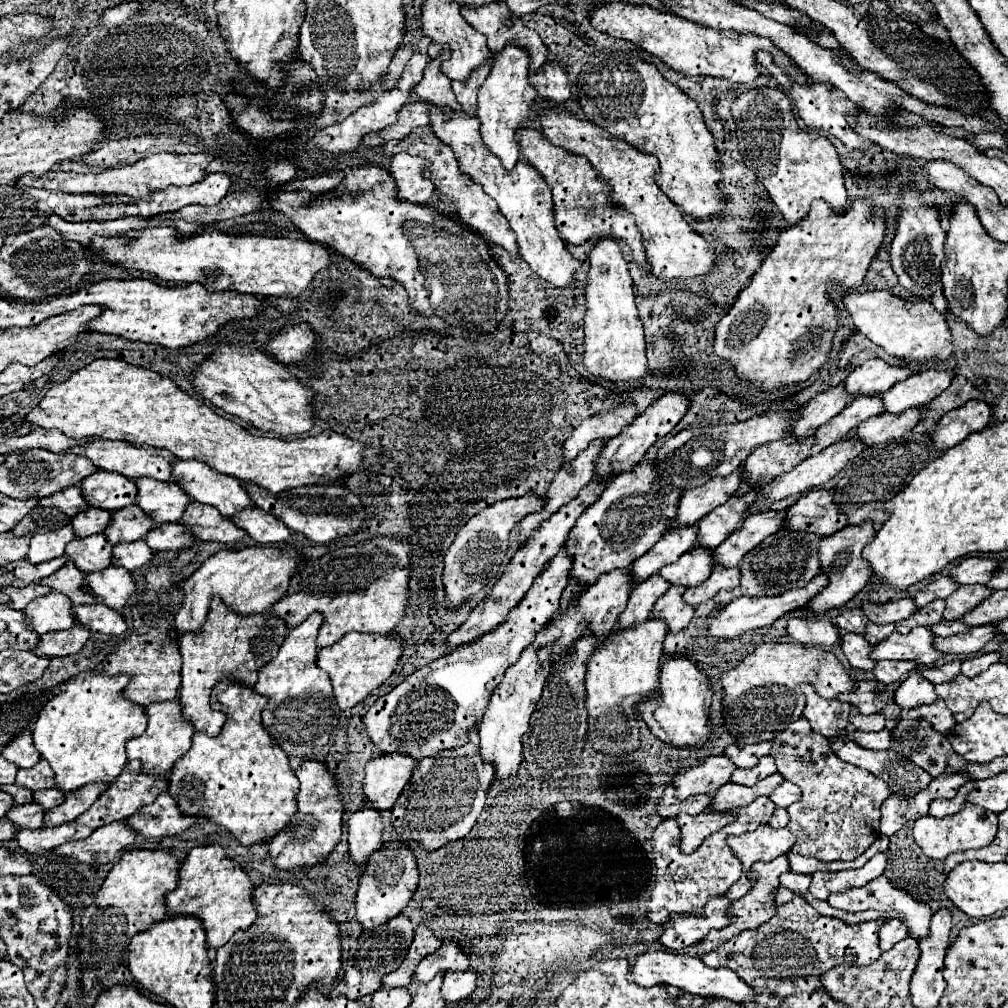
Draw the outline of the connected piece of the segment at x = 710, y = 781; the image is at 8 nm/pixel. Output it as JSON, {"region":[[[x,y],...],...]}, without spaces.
{"region":[[[709,756],[703,764],[685,768],[673,778],[673,786],[677,788],[677,798],[685,800],[693,794],[707,794],[711,796],[723,784],[731,782],[731,774],[735,764],[729,756]]]}

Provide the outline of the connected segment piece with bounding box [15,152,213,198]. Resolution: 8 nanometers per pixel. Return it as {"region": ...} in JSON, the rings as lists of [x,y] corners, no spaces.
{"region":[[[199,152],[199,154],[151,154],[139,162],[127,164],[123,168],[107,168],[99,174],[77,174],[77,172],[57,172],[51,170],[47,176],[35,178],[35,176],[19,176],[15,184],[19,186],[37,186],[37,188],[51,188],[51,190],[63,190],[71,194],[127,194],[127,196],[141,196],[145,198],[151,190],[161,190],[165,186],[191,186],[205,178],[205,166],[213,160],[211,154]]]}

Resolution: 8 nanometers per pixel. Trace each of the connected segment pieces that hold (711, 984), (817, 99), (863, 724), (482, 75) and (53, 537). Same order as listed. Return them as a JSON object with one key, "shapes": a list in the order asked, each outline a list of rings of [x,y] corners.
{"shapes":[[[[661,950],[645,952],[637,958],[635,966],[631,968],[633,982],[641,986],[655,986],[655,984],[671,984],[685,992],[693,992],[697,996],[711,996],[711,998],[725,998],[733,1002],[751,1002],[753,990],[733,972],[727,968],[707,968],[701,958],[691,958],[683,954],[671,954]]],[[[809,78],[805,85],[793,82],[789,93],[794,101],[793,104],[795,104],[797,110],[799,110],[799,118],[801,118],[807,126],[813,126],[815,130],[819,130],[819,132],[823,132],[823,134],[835,136],[837,140],[841,140],[841,142],[845,144],[847,152],[873,148],[873,142],[863,140],[863,138],[855,132],[855,128],[853,128],[853,118],[857,116],[857,108],[855,108],[855,104],[853,104],[841,90],[833,88],[833,86],[827,84],[827,82],[813,82],[813,80]]],[[[851,708],[849,722],[855,730],[861,730],[861,732],[877,732],[885,728],[885,718],[881,714],[863,716],[863,714],[859,714],[857,708]]],[[[485,64],[483,68],[473,70],[469,80],[465,80],[465,82],[451,82],[455,98],[461,104],[461,112],[465,112],[467,116],[473,116],[475,110],[477,110],[477,92],[479,92],[481,84],[485,82],[485,78],[489,76],[489,70],[491,70],[491,64]]],[[[71,524],[69,526],[63,526],[59,530],[47,532],[47,534],[35,534],[31,538],[31,548],[29,548],[27,560],[31,564],[39,564],[39,562],[45,562],[45,560],[63,556],[65,554],[65,546],[73,538],[77,538],[77,536],[75,536]]]]}

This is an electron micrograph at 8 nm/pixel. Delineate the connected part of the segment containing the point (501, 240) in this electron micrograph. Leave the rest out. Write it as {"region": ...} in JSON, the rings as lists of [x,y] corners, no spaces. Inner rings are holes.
{"region":[[[429,126],[425,128],[415,128],[405,140],[393,140],[393,142],[387,142],[383,148],[381,148],[381,156],[383,158],[389,158],[389,156],[395,156],[399,152],[407,152],[407,154],[413,154],[413,156],[421,156],[425,160],[431,162],[429,166],[429,180],[435,184],[435,188],[455,204],[457,208],[457,214],[459,218],[463,220],[465,226],[469,226],[473,232],[477,232],[481,238],[485,240],[491,240],[495,246],[501,246],[503,250],[507,250],[513,258],[519,258],[519,252],[517,252],[517,238],[515,238],[515,232],[509,228],[507,220],[501,216],[497,204],[493,198],[489,198],[481,184],[473,182],[469,176],[465,176],[463,172],[457,170],[457,158],[453,156],[453,150],[447,146],[447,144],[441,144],[441,140],[437,140],[437,136],[433,134],[433,130]]]}

